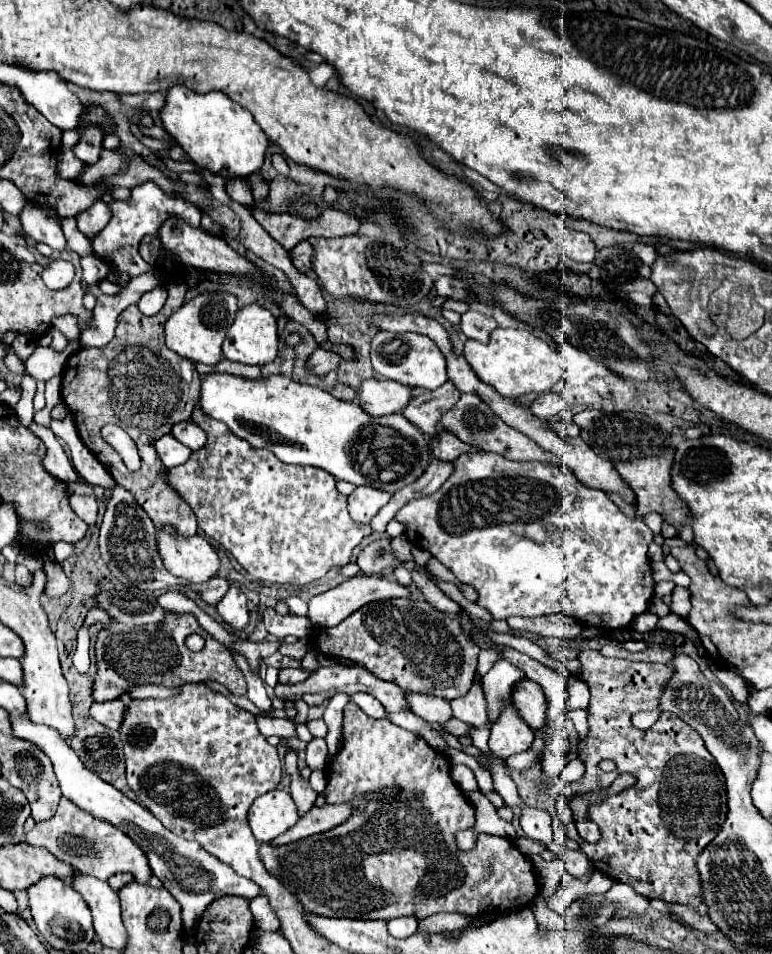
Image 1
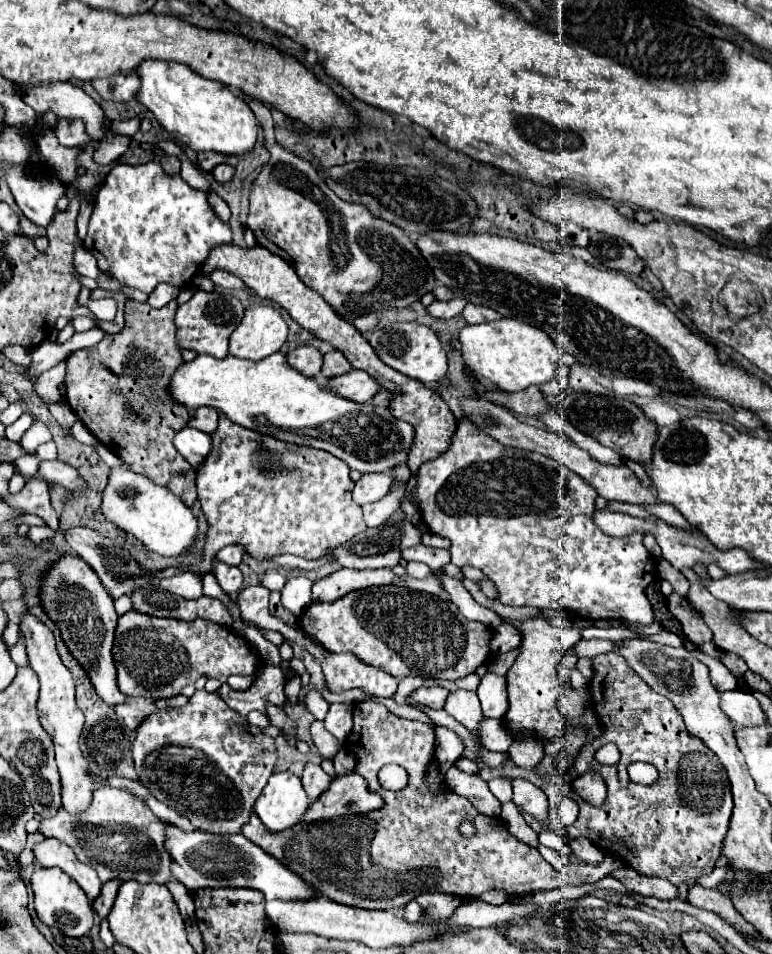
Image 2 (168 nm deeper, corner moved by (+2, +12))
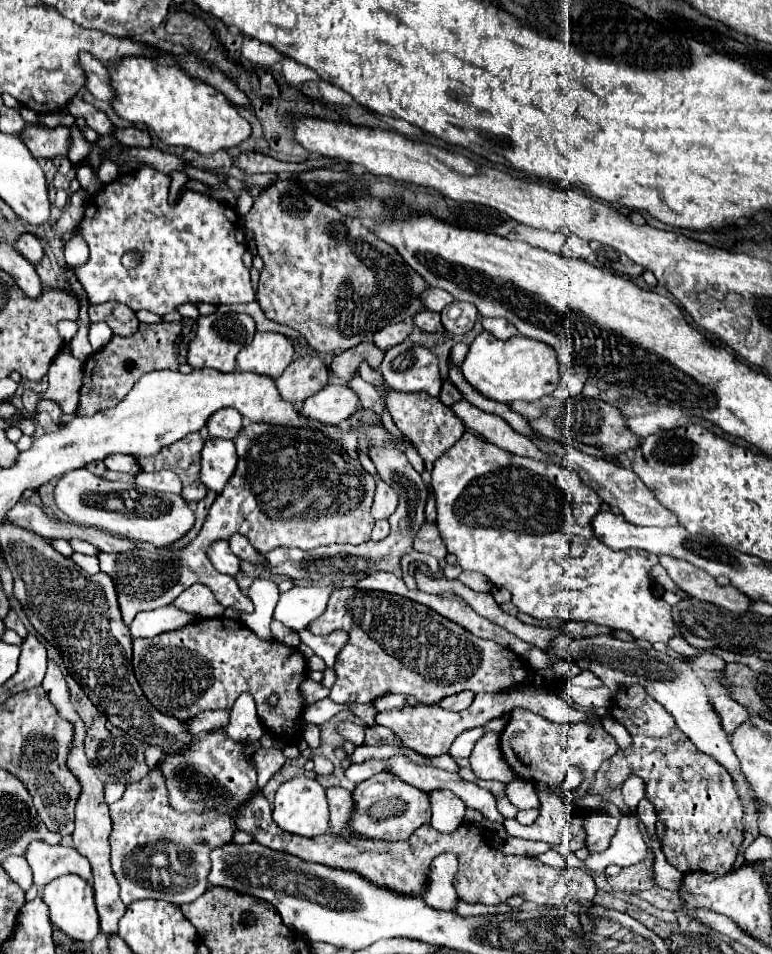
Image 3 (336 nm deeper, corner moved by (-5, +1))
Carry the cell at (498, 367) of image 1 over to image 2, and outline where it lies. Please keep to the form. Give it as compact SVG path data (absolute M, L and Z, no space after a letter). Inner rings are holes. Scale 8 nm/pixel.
M500 318L486 324L464 326L460 330L460 344L462 344L462 358L464 364L480 378L494 384L498 390L504 392L518 392L532 384L540 386L554 378L558 366L562 364L560 348L534 326L526 322Z

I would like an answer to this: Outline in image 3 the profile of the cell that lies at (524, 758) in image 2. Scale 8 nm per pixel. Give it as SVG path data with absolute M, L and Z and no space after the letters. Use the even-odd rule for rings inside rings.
M535 785L535 789L537 789L537 795L541 799L541 813L539 813L537 821L531 827L519 827L519 823L515 819L505 819L503 827L513 837L531 839L531 841L545 841L549 845L559 845L563 825L569 819L567 809L563 809L563 801L559 801L559 797L551 795L549 789L543 789L539 785Z

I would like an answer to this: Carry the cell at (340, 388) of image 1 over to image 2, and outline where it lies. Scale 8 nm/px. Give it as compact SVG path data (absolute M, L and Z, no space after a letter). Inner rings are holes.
M330 350L324 354L324 366L322 366L324 378L336 378L336 376L342 376L350 370L352 370L350 362L338 350Z

